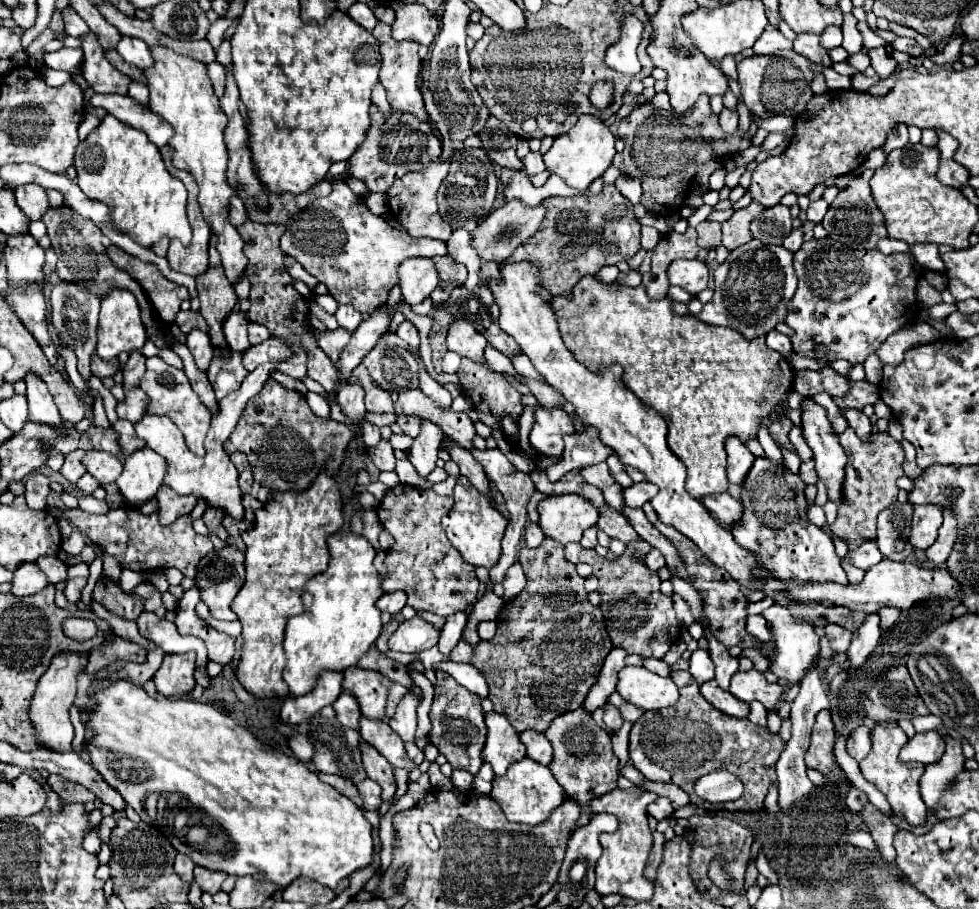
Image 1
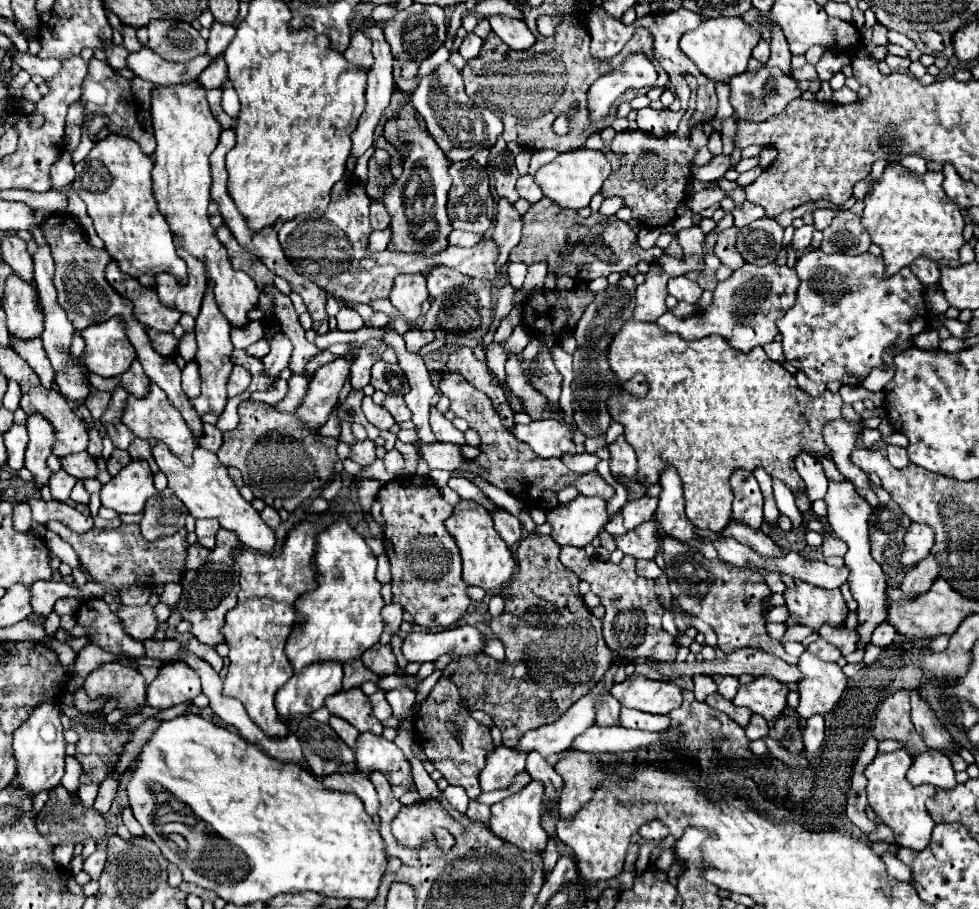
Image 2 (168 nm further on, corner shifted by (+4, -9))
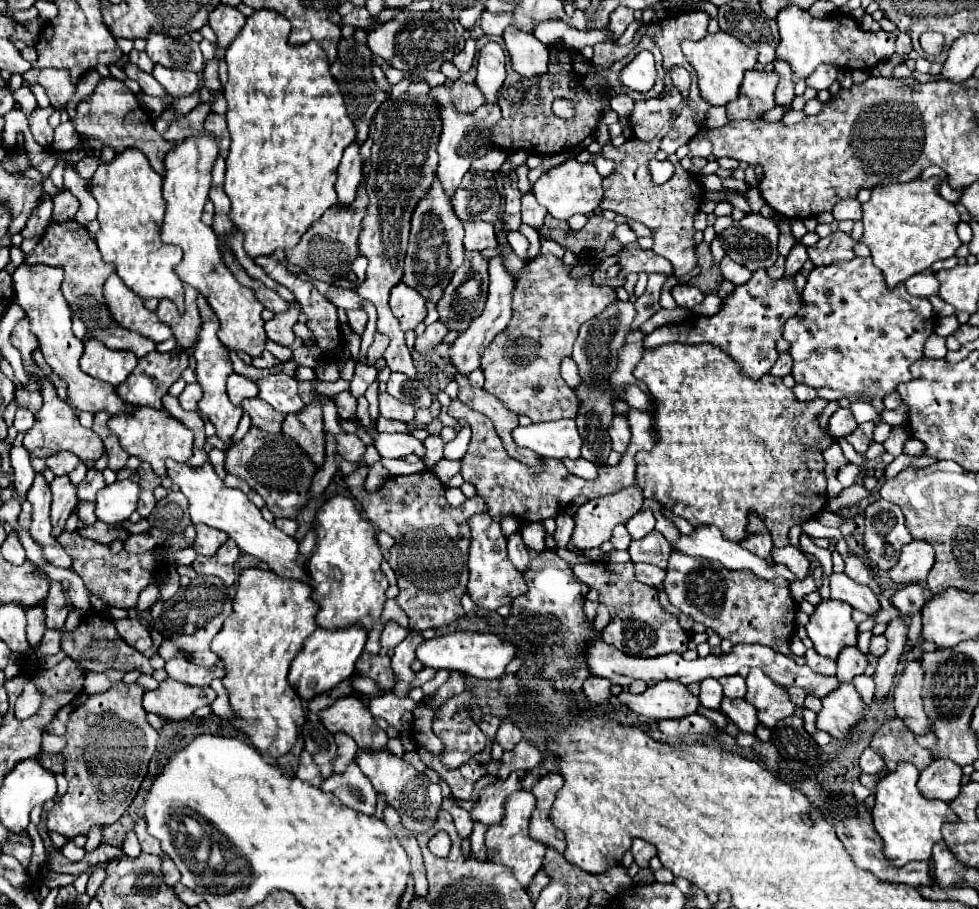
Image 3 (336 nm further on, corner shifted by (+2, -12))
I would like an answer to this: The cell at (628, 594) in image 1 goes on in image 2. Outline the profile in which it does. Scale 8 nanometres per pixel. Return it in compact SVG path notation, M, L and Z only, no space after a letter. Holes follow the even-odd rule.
M560 547L560 561L570 571L574 571L582 581L590 583L592 593L596 593L602 605L606 607L604 639L614 653L628 659L636 659L636 657L652 657L658 661L676 659L678 641L662 629L660 619L664 615L664 609L660 607L658 597L654 593L654 581L636 575L634 571L636 559L624 555L620 563L596 561L596 557L588 557L584 549Z

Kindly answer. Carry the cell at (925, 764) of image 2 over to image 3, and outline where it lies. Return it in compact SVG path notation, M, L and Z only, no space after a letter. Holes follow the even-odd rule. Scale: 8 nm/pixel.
M932 760L932 764L920 772L918 790L928 800L938 798L950 802L960 792L960 778L962 770L958 764L950 760Z

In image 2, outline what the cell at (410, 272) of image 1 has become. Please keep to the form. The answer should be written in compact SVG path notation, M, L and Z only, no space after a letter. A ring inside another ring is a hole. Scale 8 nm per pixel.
M398 275L392 285L390 303L400 311L408 321L416 321L422 313L422 303L428 299L426 277L416 275Z

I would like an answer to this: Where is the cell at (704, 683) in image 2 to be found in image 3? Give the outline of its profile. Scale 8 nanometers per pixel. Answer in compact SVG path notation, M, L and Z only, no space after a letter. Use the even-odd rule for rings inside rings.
M702 680L700 682L700 704L712 710L720 708L720 700L722 696L722 686L718 684L718 680Z

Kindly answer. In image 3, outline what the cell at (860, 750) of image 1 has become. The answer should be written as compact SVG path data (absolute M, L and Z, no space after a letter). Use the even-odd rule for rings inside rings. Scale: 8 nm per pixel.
M866 748L866 750L862 752L862 756L860 756L860 770L862 770L864 774L876 774L876 772L880 772L882 768L884 768L882 758L880 758L874 750Z

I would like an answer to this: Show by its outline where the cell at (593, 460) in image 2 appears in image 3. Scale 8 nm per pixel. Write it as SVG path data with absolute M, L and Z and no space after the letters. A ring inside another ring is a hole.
M578 458L578 460L562 460L564 466L570 470L570 474L578 476L578 478L586 478L586 480L594 480L598 476L598 468L584 460L584 458Z

